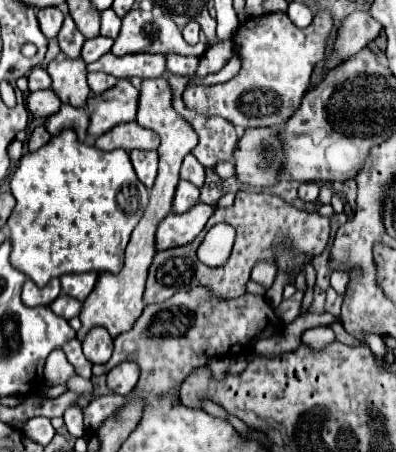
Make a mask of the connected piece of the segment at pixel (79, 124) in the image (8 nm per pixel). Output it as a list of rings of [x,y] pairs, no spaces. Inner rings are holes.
[[[61,105],[59,113],[51,115],[45,123],[51,135],[59,135],[63,129],[69,129],[69,127],[75,129],[79,141],[87,139],[87,125],[89,125],[87,111],[83,107],[71,107],[71,105]]]

